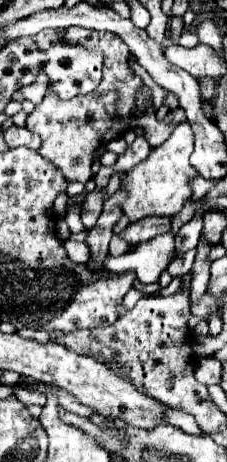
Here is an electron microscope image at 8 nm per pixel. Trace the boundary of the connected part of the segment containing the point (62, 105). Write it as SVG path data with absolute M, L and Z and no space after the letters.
M68 28L64 32L64 36L70 44L84 44L86 42L84 46L92 46L90 42L94 42L96 46L102 48L102 52L104 52L102 82L92 92L92 96L90 94L88 96L76 96L76 98L66 100L66 102L58 100L56 96L52 96L48 92L44 96L44 100L28 114L26 128L42 138L42 146L38 148L38 154L42 158L50 160L52 164L58 164L58 168L62 170L62 174L68 182L76 180L76 182L86 184L92 178L90 164L92 164L94 150L108 144L110 140L122 136L130 126L140 126L146 132L146 140L150 142L150 146L160 146L172 134L173 130L172 126L168 126L165 120L159 121L154 118L154 122L142 122L140 118L130 116L130 112L134 108L134 100L136 100L134 94L142 86L142 80L136 78L136 74L128 68L130 51L118 35L107 32L92 34L90 30L84 30L84 28Z

